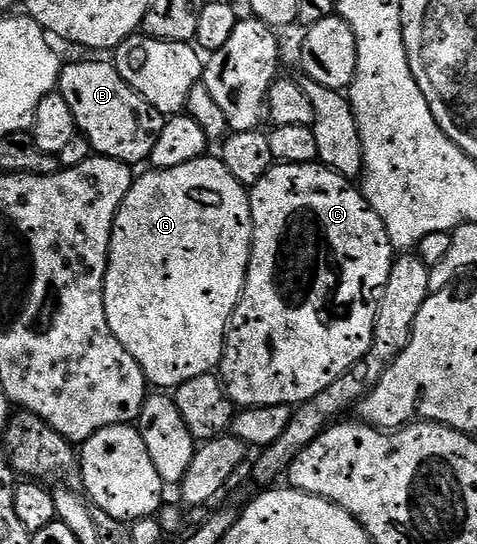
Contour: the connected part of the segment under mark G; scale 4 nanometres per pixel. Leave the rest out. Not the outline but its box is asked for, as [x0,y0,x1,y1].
[104,157,254,389]

